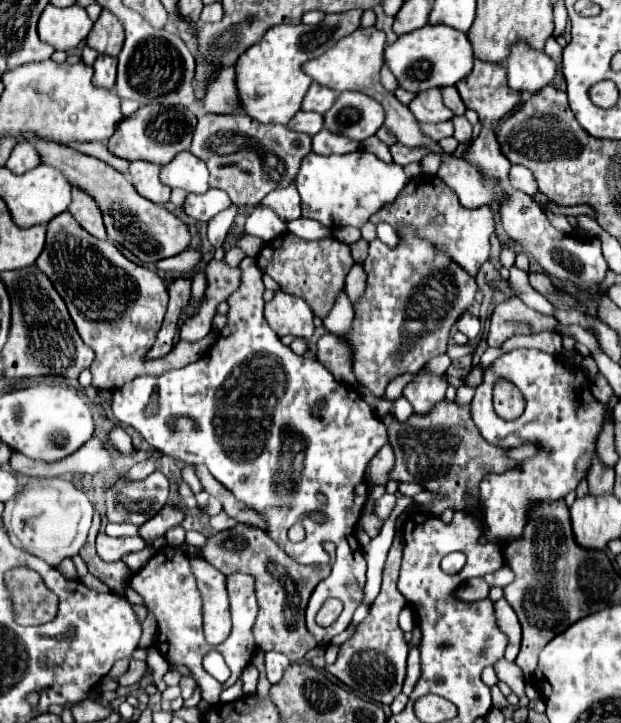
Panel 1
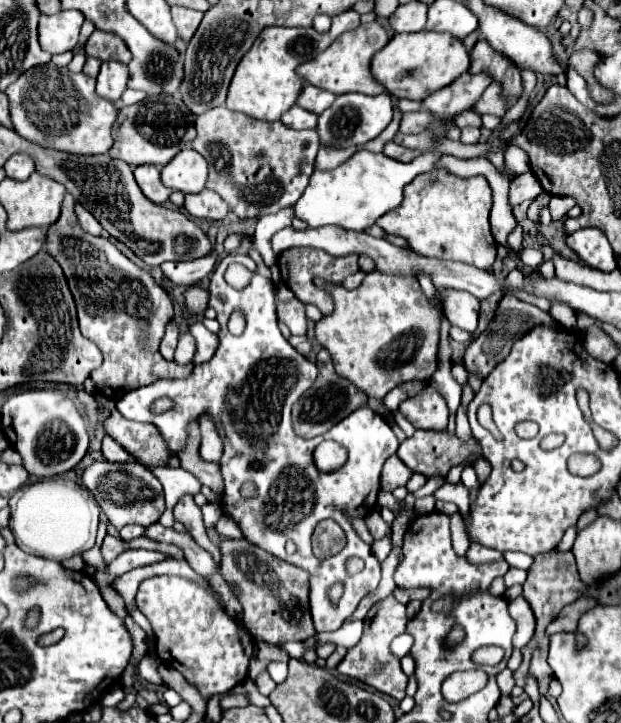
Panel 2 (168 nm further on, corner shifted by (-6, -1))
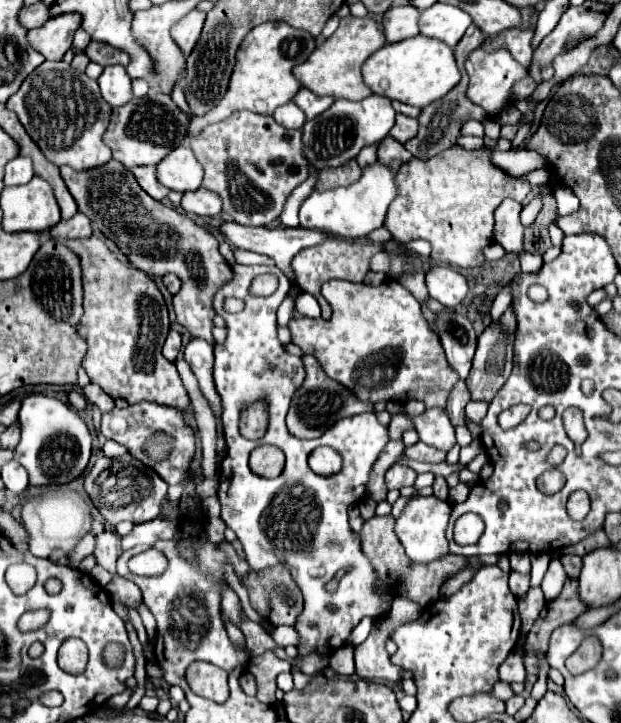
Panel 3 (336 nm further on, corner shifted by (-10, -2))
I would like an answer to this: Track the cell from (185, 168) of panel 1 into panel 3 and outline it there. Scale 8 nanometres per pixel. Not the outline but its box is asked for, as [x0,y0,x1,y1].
[156,146,202,192]

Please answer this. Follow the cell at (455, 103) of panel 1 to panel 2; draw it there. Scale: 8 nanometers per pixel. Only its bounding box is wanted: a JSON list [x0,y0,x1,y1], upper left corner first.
[454,109,482,129]

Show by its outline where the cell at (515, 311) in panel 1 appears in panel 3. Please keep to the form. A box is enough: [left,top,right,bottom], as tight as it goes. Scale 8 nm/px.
[466,308,516,402]

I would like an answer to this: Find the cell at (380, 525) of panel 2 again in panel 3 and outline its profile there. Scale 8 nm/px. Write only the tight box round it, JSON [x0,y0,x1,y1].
[360,516,468,606]

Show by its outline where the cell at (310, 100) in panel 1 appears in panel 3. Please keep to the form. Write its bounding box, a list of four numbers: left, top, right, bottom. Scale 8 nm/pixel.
[292,88,334,118]

